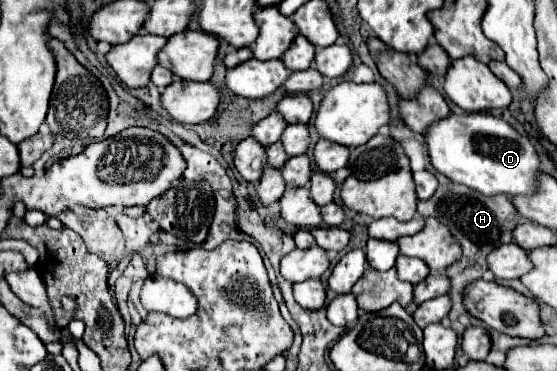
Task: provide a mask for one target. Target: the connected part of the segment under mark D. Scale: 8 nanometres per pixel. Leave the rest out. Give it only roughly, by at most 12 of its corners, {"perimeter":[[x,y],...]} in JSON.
{"perimeter":[[489,113],[425,131],[431,165],[485,195],[529,195],[539,157]]}

